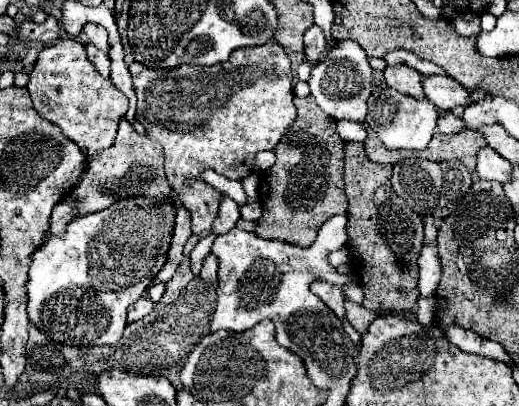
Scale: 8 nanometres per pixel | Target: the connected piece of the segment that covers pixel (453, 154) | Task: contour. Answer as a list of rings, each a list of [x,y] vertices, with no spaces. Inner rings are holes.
[[[462,129],[460,133],[454,135],[436,133],[428,143],[428,147],[422,151],[404,151],[404,149],[386,151],[384,163],[396,163],[406,157],[420,157],[428,161],[460,161],[474,175],[478,151],[484,149],[486,145],[488,145],[486,137],[480,131],[472,131],[472,129]]]

